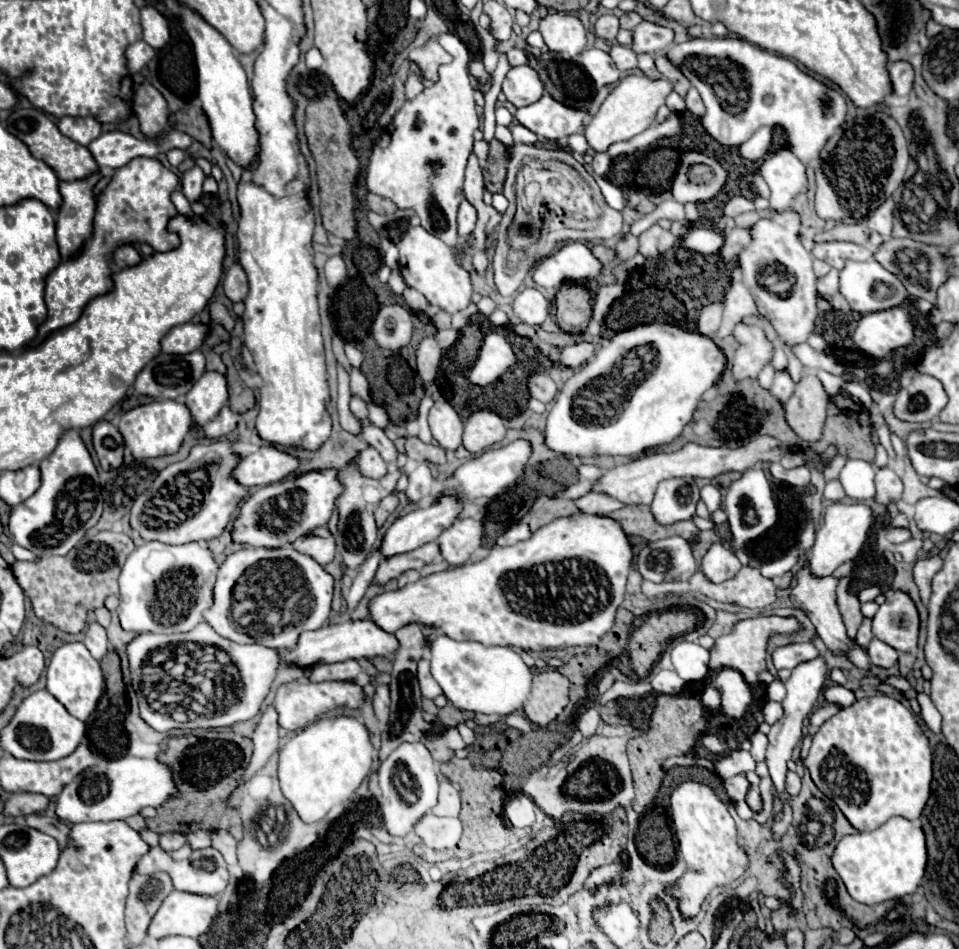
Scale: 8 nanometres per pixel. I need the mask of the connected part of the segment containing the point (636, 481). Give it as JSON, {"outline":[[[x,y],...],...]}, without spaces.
{"outline":[[[752,436],[746,444],[738,448],[712,448],[712,446],[700,446],[700,444],[686,444],[676,452],[656,452],[656,454],[646,454],[640,456],[628,464],[616,466],[600,478],[600,482],[594,484],[594,492],[606,492],[614,496],[616,500],[624,504],[652,504],[656,486],[664,478],[674,478],[674,476],[692,476],[692,478],[716,478],[718,474],[736,470],[744,472],[744,468],[754,468],[760,466],[762,462],[780,462],[790,450],[774,436]]]}

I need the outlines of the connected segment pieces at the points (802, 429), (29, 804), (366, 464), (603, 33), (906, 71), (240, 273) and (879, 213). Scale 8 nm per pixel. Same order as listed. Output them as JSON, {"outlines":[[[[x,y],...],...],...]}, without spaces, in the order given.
{"outlines":[[[[806,372],[784,406],[786,422],[802,440],[818,442],[826,420],[826,406],[828,396],[822,382],[814,374]]],[[[16,792],[12,794],[4,804],[4,816],[16,818],[16,814],[28,816],[44,812],[48,806],[48,798],[42,794],[30,794],[30,792]]],[[[372,446],[362,450],[358,466],[360,466],[360,472],[368,478],[382,478],[386,474],[386,462],[378,454],[378,450],[372,448]]],[[[602,14],[602,16],[596,18],[594,32],[596,32],[598,38],[608,40],[608,42],[614,42],[618,30],[620,30],[620,26],[618,26],[618,18],[614,14]]],[[[892,62],[888,64],[890,72],[890,84],[894,96],[908,96],[914,82],[914,70],[908,62]]],[[[232,264],[224,274],[224,292],[232,302],[240,302],[248,294],[248,280],[246,272],[240,264]]],[[[886,200],[886,202],[868,218],[868,228],[888,238],[890,232],[892,232],[892,210],[894,210],[894,200]]]]}

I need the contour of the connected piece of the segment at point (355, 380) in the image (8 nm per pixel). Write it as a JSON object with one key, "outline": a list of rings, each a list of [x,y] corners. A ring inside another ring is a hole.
{"outline":[[[350,368],[350,390],[352,390],[352,394],[356,394],[360,398],[370,400],[368,380],[366,380],[366,376],[358,368]]]}

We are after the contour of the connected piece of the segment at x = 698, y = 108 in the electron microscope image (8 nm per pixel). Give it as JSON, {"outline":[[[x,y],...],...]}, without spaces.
{"outline":[[[694,86],[688,90],[688,94],[686,94],[684,100],[686,100],[686,108],[692,114],[696,114],[696,116],[702,116],[704,114],[704,102],[702,102],[702,98],[700,98],[700,94],[698,94],[698,90]]]}

